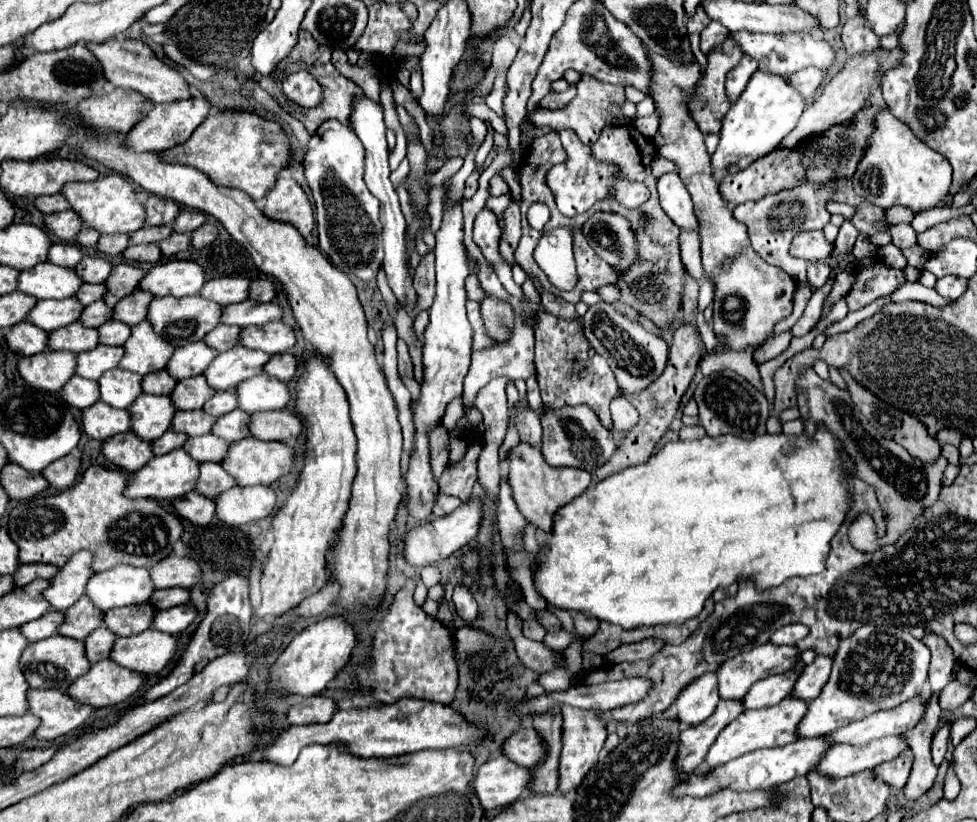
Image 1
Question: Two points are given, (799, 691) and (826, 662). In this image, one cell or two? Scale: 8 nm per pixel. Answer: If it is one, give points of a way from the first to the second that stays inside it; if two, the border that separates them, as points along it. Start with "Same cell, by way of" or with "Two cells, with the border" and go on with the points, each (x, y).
Same cell, by way of (803, 684), (822, 673)

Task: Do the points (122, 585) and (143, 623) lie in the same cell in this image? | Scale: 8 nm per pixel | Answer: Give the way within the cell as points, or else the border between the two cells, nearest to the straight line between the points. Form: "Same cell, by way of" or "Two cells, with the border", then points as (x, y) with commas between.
Two cells, with the border (103, 612), (109, 611), (110, 609), (124, 608), (128, 605), (144, 604), (148, 602)

